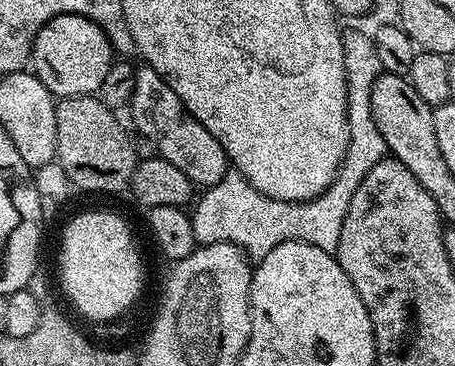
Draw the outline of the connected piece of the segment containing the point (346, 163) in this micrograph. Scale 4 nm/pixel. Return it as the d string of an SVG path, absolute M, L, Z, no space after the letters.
M344 28L342 34L347 72L347 122L351 141L347 144L343 162L339 164L339 176L324 193L313 199L282 201L261 195L261 191L257 191L257 187L253 187L240 173L230 171L219 183L204 188L190 210L193 235L199 245L233 243L248 258L258 259L269 255L269 251L281 243L300 241L313 243L313 247L321 247L321 251L335 254L341 239L341 223L345 223L345 211L349 211L349 203L353 203L353 194L357 187L361 187L361 179L365 179L365 175L369 175L369 171L373 171L373 167L388 156L385 139L381 139L381 131L377 131L377 123L373 123L371 91L379 74L384 72L381 59L377 59L374 40L359 29Z

